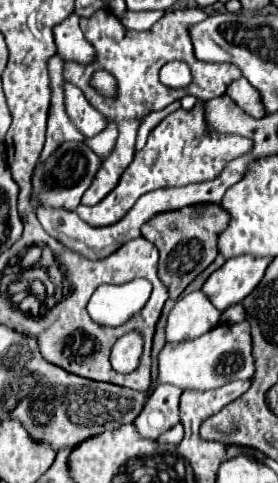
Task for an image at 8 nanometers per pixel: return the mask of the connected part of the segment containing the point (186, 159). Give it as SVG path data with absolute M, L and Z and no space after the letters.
M196 101L196 105L186 111L186 109L176 109L168 117L164 117L148 135L148 143L144 145L142 151L136 153L134 161L130 167L124 171L120 177L120 183L108 193L106 199L102 199L94 207L80 205L76 213L80 215L82 221L94 225L94 227L106 227L118 223L130 207L138 201L148 191L154 191L158 187L180 187L180 185L190 185L190 183L200 183L200 181L210 181L222 173L222 169L238 155L250 151L252 141L240 135L226 135L218 133L206 123L204 117L204 103Z

